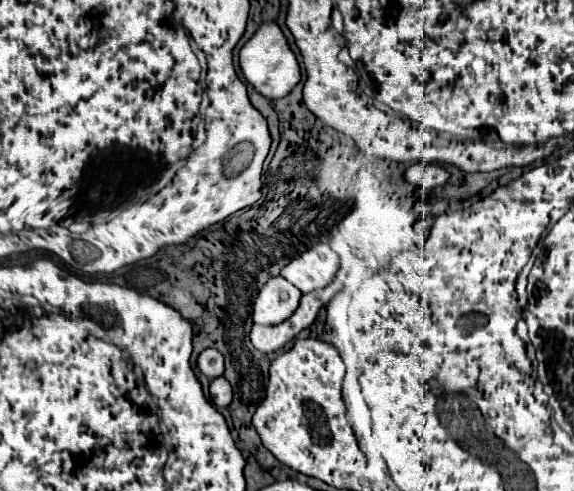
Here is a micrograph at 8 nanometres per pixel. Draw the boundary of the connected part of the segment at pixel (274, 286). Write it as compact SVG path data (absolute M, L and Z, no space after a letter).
M271 277L253 301L253 323L277 325L293 315L301 299L301 291L295 289L287 279Z

